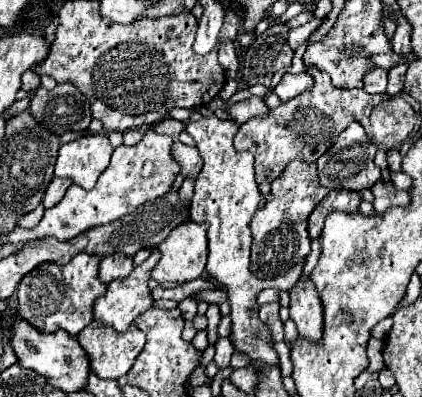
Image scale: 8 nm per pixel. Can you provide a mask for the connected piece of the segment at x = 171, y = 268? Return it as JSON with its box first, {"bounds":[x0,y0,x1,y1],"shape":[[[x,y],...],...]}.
{"bounds":[151,221,207,283],"shape":[[[187,221],[175,227],[157,249],[161,259],[151,271],[157,283],[193,281],[203,275],[207,265],[207,229],[205,225]]]}

